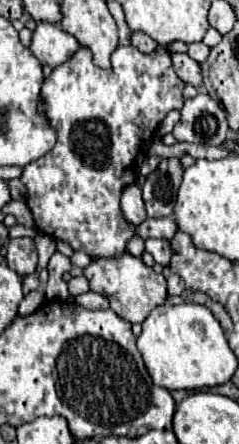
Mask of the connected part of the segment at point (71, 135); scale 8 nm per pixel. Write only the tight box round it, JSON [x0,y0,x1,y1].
[20,45,184,257]

